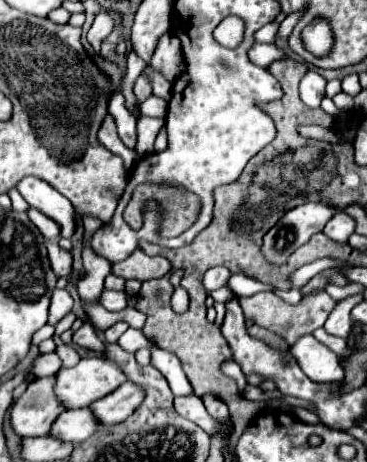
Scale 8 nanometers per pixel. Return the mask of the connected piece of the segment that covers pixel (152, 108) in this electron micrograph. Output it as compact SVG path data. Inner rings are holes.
M149 96L141 104L141 114L143 116L165 116L165 110L167 110L167 102L157 98L157 96Z

